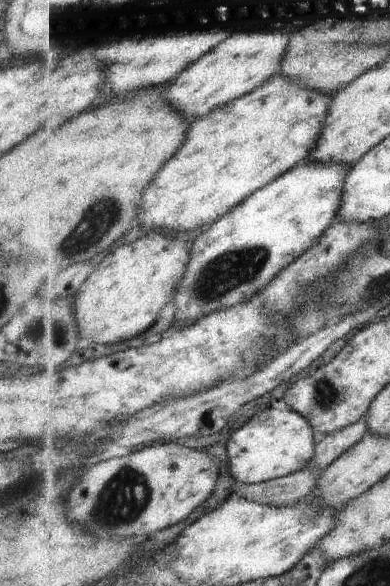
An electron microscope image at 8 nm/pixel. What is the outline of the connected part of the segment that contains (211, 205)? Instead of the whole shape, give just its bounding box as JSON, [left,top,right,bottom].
[137,75,329,233]

